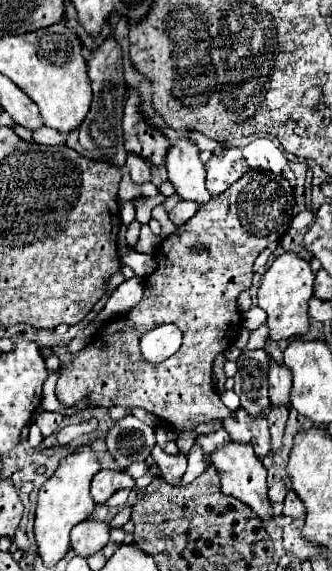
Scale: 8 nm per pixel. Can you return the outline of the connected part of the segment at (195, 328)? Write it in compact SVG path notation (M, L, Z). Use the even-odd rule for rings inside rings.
M249 170L243 178L239 178L227 192L211 198L207 204L201 204L197 214L177 228L177 232L161 242L155 250L157 270L149 274L143 282L145 296L143 300L125 316L113 318L105 326L93 334L91 342L71 360L65 360L65 348L59 348L59 358L63 364L63 372L57 380L57 400L61 406L77 406L81 400L89 400L91 408L97 406L125 406L125 408L143 408L153 416L165 420L167 428L173 432L191 432L195 426L211 420L231 418L233 410L229 410L219 394L213 390L211 364L213 358L227 350L239 334L241 314L237 310L237 296L243 290L251 288L253 262L261 250L265 250L271 242L277 242L285 230L287 222L293 218L293 188L283 176L275 176L263 170ZM171 322L183 332L181 350L177 350L171 358L159 364L151 364L141 358L139 338L157 328L159 324Z

